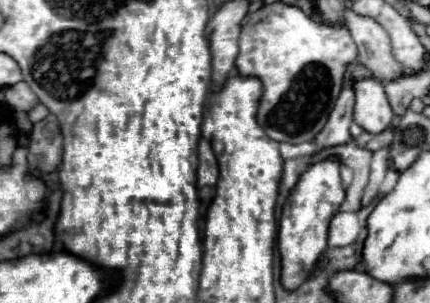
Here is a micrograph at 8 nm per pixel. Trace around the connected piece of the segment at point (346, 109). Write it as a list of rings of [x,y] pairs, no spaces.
[[[349,81],[343,87],[343,91],[341,91],[341,95],[339,95],[333,111],[329,113],[327,125],[315,137],[315,143],[317,143],[319,149],[351,141],[349,125],[353,121],[353,103],[355,103],[355,97],[353,97],[353,89],[351,89],[351,81]]]

